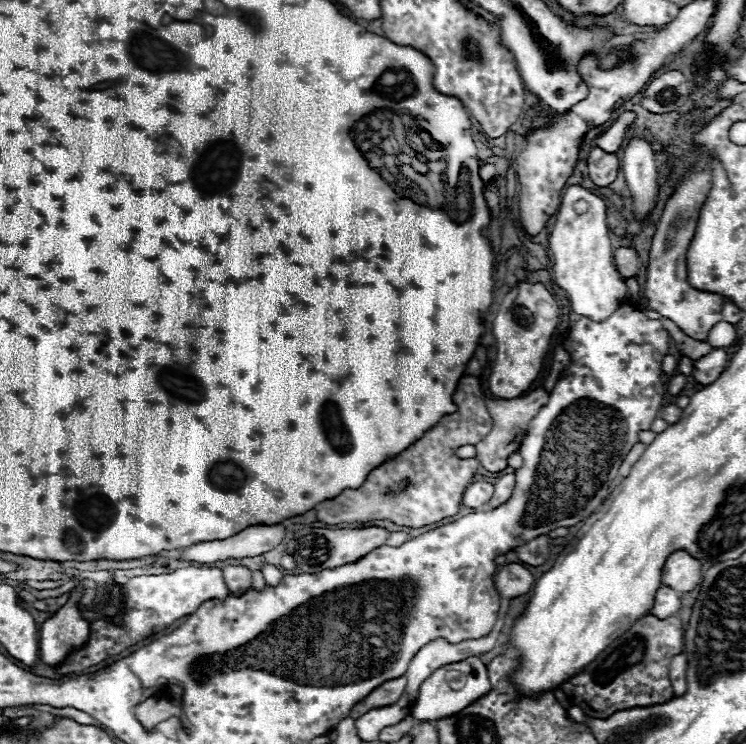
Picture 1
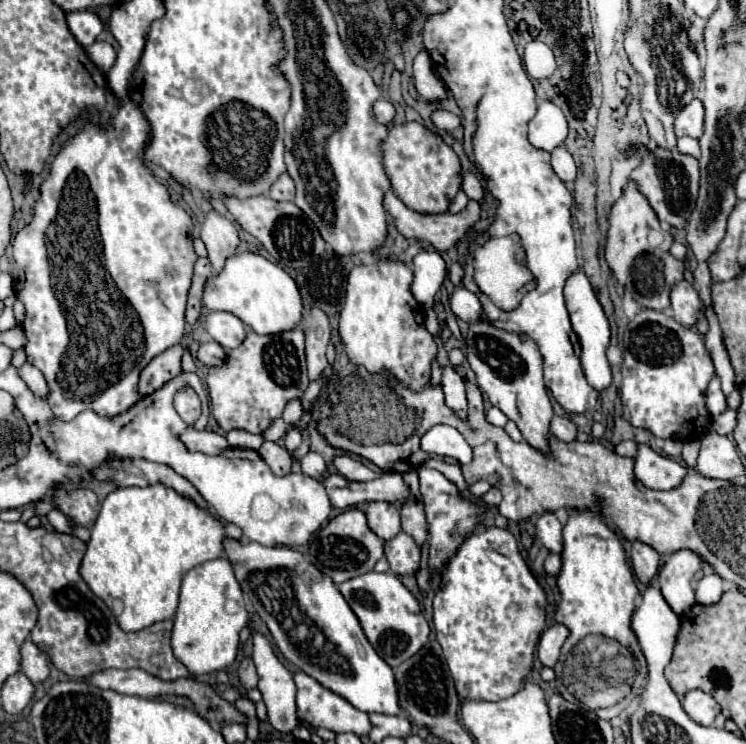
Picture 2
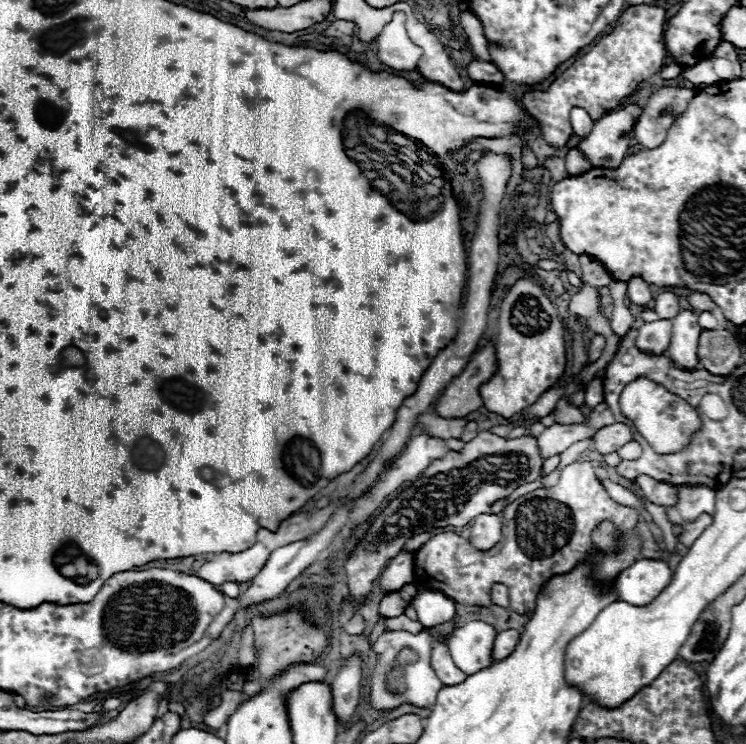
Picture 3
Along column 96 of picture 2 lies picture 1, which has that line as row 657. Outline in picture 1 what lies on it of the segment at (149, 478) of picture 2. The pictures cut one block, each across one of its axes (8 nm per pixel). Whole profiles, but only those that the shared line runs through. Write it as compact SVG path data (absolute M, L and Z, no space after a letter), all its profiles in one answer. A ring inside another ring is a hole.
M470 656L466 660L438 668L430 678L422 682L418 700L412 708L412 716L418 718L420 722L446 718L446 714L456 714L458 710L464 710L466 706L470 706L470 702L476 702L488 692L490 692L490 680L488 680L486 664L478 656Z

